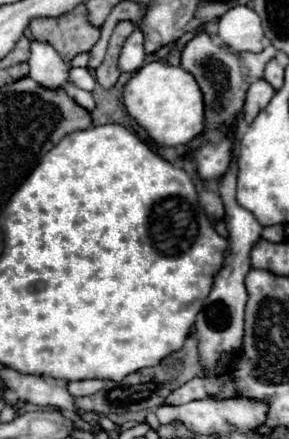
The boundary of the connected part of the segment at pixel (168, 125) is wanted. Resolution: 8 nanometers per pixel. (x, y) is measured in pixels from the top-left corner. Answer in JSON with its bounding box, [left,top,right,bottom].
[120,63,204,147]

